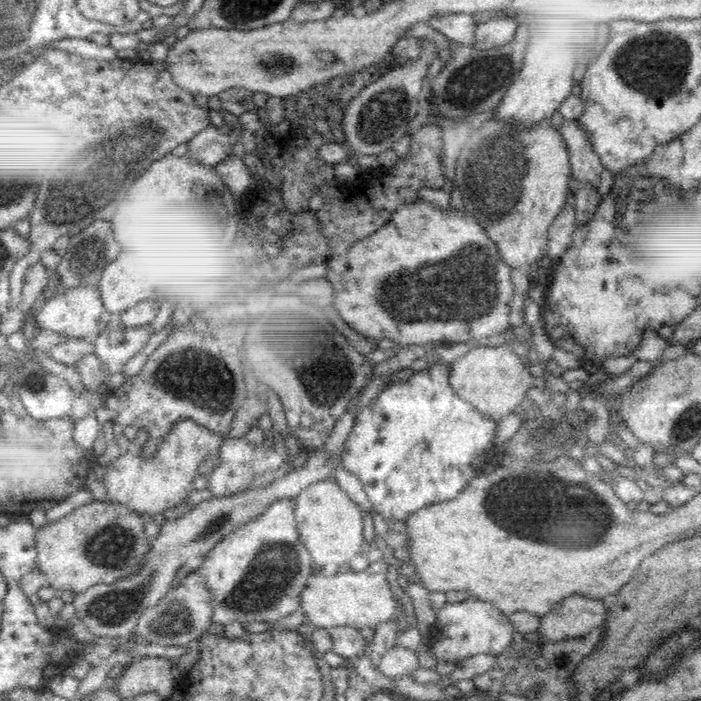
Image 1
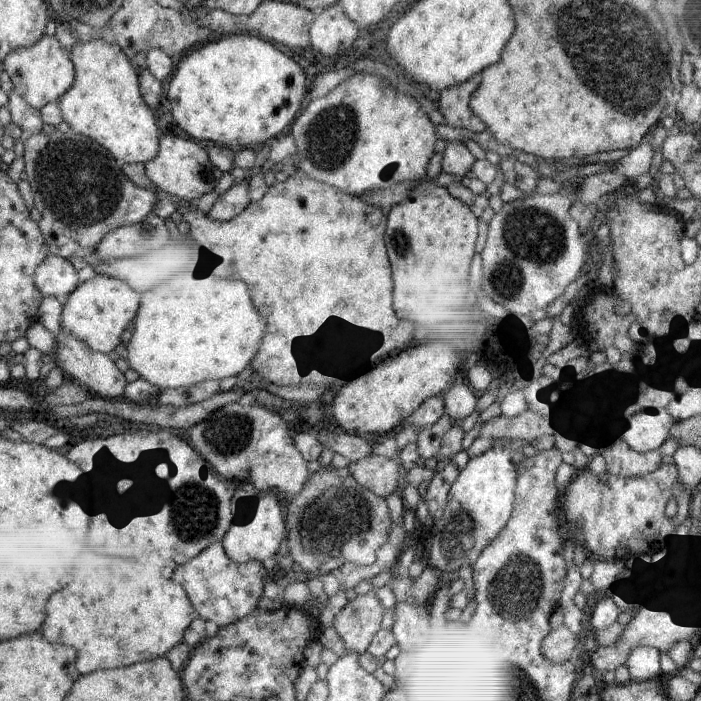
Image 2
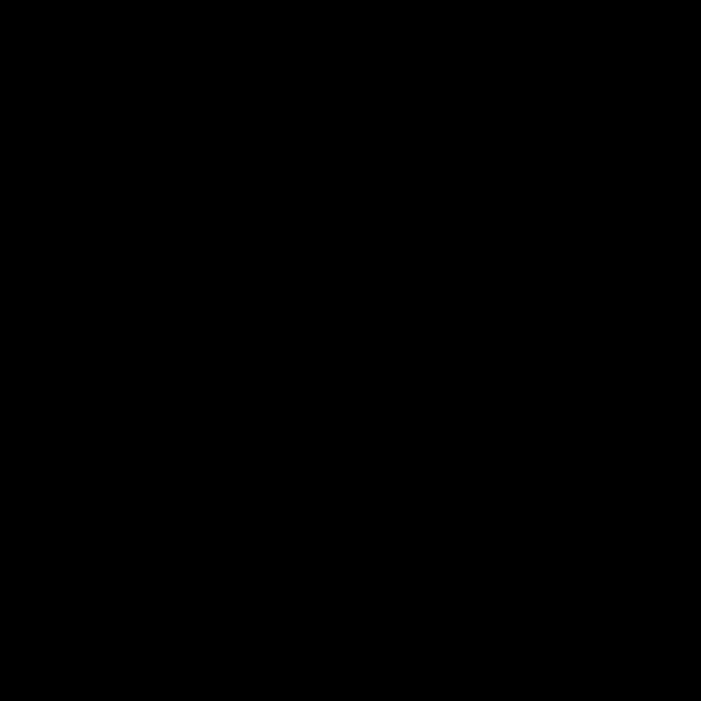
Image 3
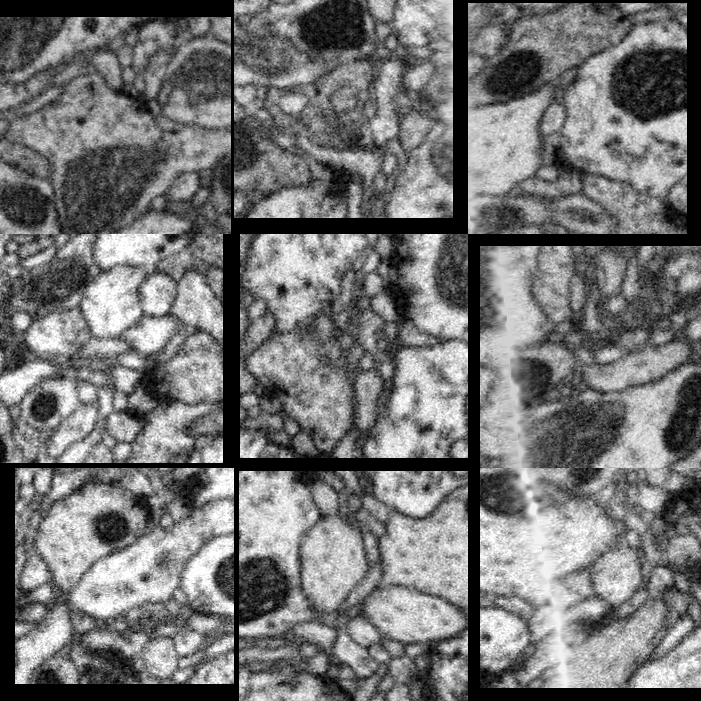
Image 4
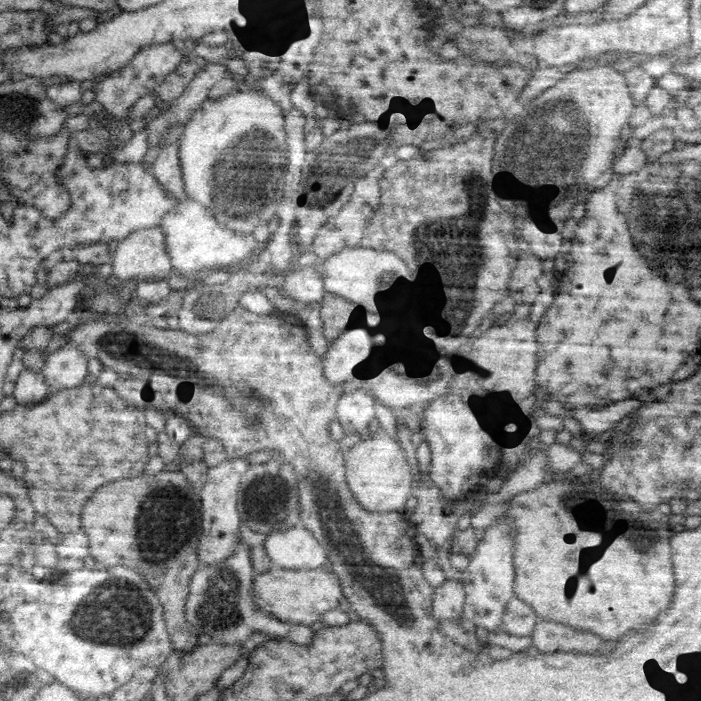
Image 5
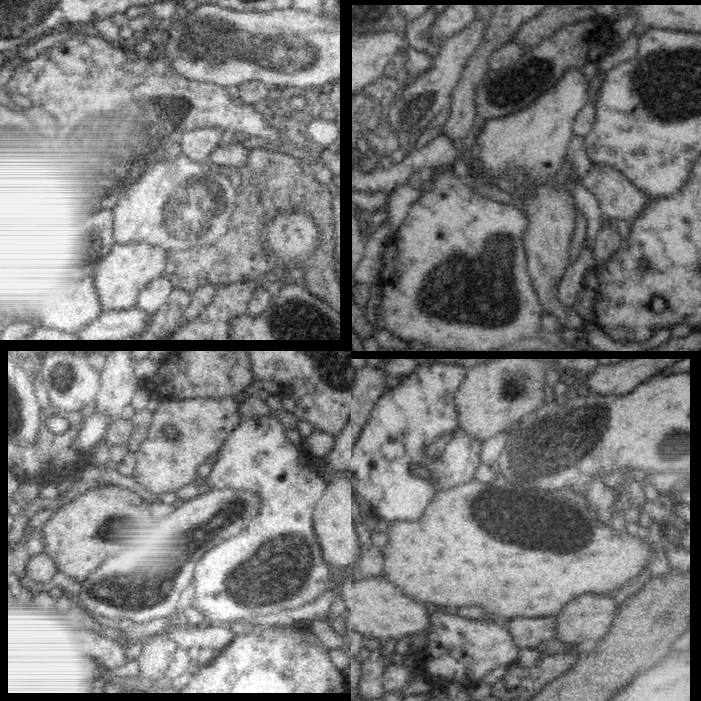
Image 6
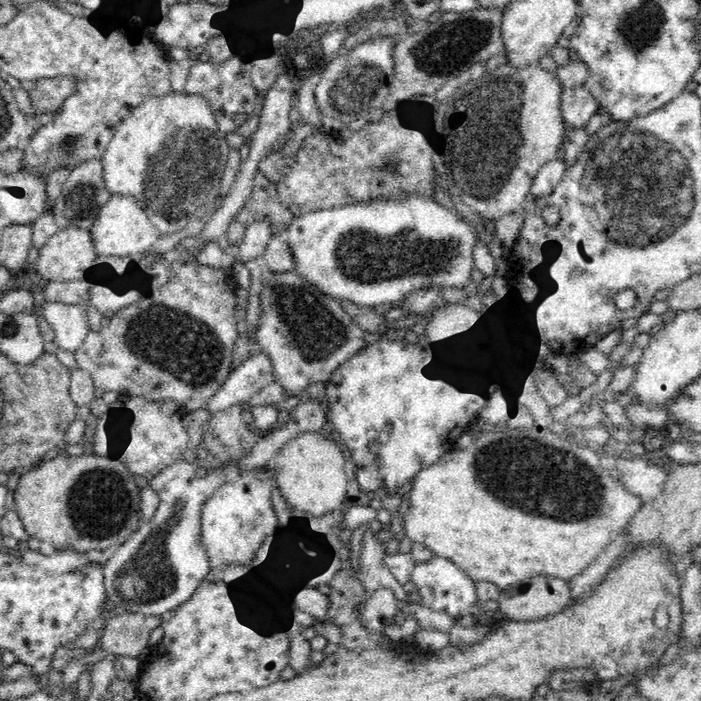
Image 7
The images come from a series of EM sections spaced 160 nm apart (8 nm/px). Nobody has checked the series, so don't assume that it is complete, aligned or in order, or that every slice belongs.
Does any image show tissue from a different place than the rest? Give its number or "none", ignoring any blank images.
2

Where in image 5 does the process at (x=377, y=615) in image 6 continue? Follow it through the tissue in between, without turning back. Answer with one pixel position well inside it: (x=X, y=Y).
(x=301, y=597)

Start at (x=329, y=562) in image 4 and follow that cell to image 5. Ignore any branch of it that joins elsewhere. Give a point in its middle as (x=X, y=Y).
(x=377, y=472)

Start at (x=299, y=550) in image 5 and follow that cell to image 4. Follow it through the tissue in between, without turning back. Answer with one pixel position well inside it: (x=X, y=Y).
(x=255, y=593)

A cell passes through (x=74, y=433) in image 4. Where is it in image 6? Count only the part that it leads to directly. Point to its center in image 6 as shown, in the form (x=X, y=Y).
(x=119, y=386)

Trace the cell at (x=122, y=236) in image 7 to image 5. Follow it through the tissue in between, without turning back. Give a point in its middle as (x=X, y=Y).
(x=194, y=240)

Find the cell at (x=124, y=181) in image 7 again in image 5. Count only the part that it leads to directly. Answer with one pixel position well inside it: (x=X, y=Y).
(x=234, y=159)

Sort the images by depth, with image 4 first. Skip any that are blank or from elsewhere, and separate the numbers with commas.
4, 6, 1, 7, 5

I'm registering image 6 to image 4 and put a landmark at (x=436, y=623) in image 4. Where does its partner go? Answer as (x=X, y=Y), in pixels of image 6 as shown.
(x=418, y=621)

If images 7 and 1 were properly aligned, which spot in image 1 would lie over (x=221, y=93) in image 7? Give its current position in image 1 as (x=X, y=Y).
(x=240, y=132)

